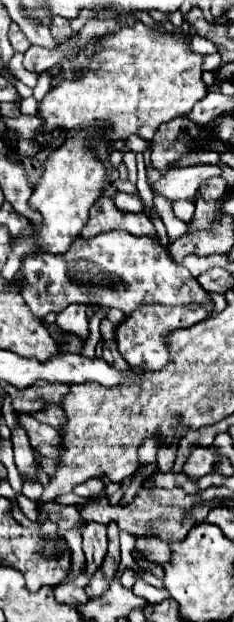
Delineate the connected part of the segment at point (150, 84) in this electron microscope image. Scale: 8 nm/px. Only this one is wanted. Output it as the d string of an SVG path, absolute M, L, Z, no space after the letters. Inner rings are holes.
M136 21L132 27L120 27L96 45L88 67L76 69L80 79L62 81L38 103L42 125L36 133L94 127L104 121L102 139L124 141L128 135L138 135L150 141L160 123L184 117L196 101L206 97L200 67L202 55L190 51L188 37L160 33L142 21Z

